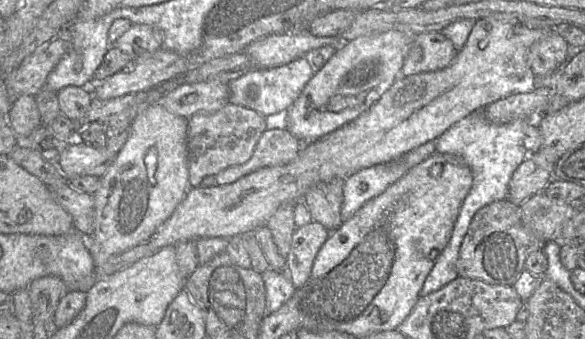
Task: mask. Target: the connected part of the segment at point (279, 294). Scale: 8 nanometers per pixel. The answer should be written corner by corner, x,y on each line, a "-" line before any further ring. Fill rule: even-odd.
268,269
261,276
266,290
266,312
271,314
290,299
295,287
285,271

